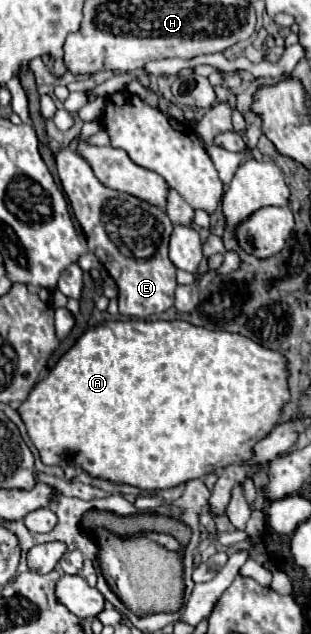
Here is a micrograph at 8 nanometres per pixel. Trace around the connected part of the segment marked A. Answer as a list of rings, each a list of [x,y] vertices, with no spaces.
[[[127,319],[127,321],[105,321],[97,327],[87,329],[77,343],[57,361],[57,365],[49,371],[45,379],[41,379],[27,399],[19,405],[17,413],[21,415],[27,435],[31,443],[37,447],[41,461],[45,465],[79,465],[85,473],[91,477],[107,479],[113,483],[127,483],[133,487],[139,487],[143,491],[159,491],[159,489],[171,489],[177,485],[183,485],[191,479],[199,479],[207,473],[213,473],[217,469],[223,469],[233,463],[241,463],[251,457],[251,449],[257,441],[261,441],[269,431],[277,425],[283,405],[289,401],[289,389],[287,389],[287,369],[285,359],[271,351],[261,347],[249,337],[243,337],[239,333],[227,333],[227,331],[207,331],[203,327],[195,327],[187,321],[143,321],[143,319]]]

